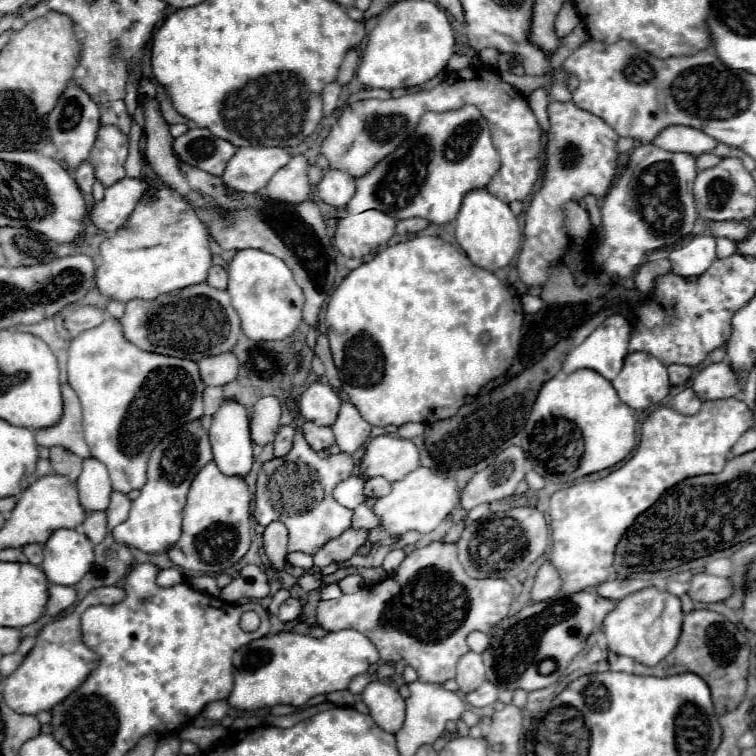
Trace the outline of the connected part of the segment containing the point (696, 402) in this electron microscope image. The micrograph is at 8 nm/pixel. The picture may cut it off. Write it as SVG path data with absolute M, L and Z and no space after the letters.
M693 388L681 390L679 394L673 396L673 402L671 402L671 406L673 406L677 412L683 412L683 414L695 414L695 412L699 412L701 404L703 404L703 402L695 396Z

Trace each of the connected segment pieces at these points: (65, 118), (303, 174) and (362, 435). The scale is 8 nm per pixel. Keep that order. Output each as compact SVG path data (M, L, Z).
M69 86L61 98L57 100L57 106L49 114L49 132L53 144L63 152L63 158L67 166L73 170L77 168L83 160L87 160L95 140L97 140L97 130L99 130L99 106L91 100L91 96L81 90L79 86Z
M297 154L291 162L275 172L265 188L265 196L271 200L283 200L297 204L299 200L307 200L311 196L311 184L307 180L307 156Z
M343 402L337 422L333 424L333 434L339 450L347 454L357 452L369 438L369 432L371 432L371 424L367 424L361 418L359 410L351 402Z

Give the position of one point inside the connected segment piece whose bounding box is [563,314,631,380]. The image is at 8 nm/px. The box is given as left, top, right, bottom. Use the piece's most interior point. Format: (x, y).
(604, 349)

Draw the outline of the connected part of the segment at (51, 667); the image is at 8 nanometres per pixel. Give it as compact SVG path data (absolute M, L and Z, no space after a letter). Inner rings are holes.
M121 586L95 588L67 616L47 624L37 634L37 642L25 656L23 664L3 682L3 698L7 706L19 714L37 714L51 710L55 704L63 702L71 692L75 692L99 664L99 656L83 644L81 614L93 604L117 604L123 598L125 590Z

